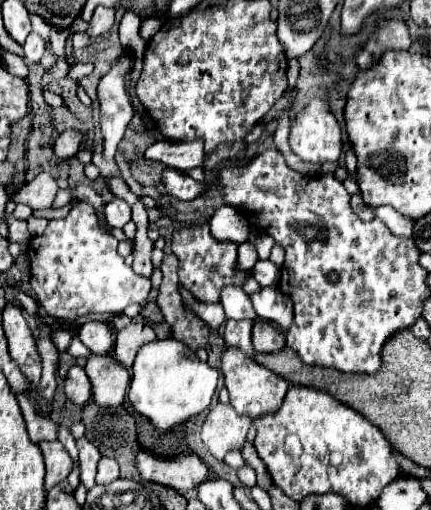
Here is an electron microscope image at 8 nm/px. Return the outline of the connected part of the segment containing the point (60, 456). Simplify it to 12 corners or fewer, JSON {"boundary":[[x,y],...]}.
{"boundary":[[40,442],[46,462],[44,488],[52,490],[72,472],[60,442]]}

